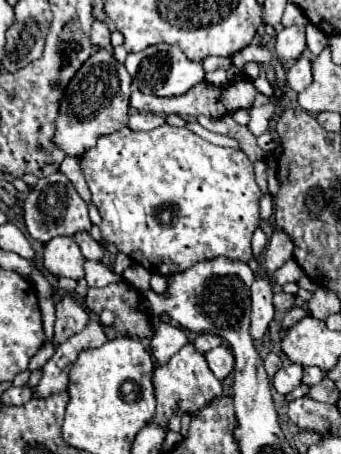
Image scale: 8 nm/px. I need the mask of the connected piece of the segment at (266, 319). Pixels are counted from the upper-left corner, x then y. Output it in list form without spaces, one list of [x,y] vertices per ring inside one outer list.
[[[258,274],[252,284],[252,324],[250,324],[250,336],[262,338],[268,330],[268,324],[274,318],[274,306],[272,306],[272,280],[268,276]]]

